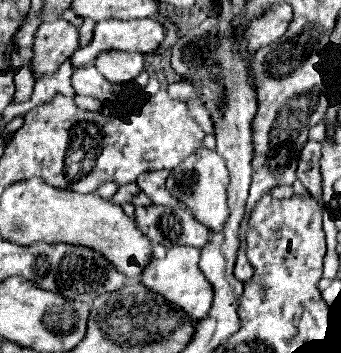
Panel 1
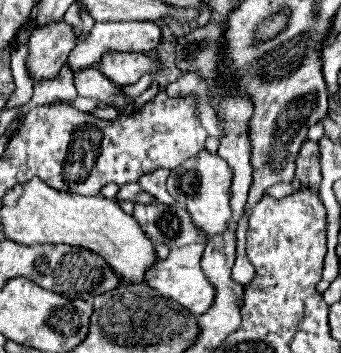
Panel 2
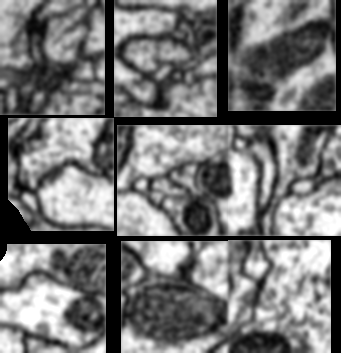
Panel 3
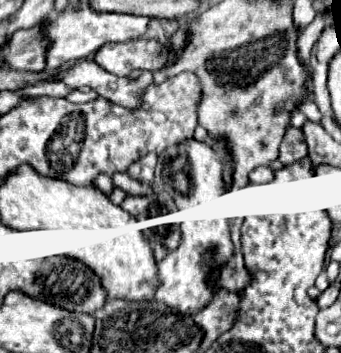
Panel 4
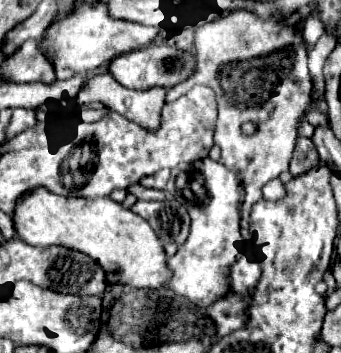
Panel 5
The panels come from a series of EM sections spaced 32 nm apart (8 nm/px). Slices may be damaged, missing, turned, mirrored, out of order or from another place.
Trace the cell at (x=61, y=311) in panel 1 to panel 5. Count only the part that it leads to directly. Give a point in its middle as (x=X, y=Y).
(x=69, y=325)

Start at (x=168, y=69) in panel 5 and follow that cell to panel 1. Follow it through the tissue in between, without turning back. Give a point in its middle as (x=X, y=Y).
(x=117, y=67)

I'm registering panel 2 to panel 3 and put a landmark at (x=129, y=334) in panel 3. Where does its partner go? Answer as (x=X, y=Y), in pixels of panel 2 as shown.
(x=98, y=342)

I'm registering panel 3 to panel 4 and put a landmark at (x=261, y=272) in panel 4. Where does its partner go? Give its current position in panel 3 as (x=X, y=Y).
(x=283, y=261)

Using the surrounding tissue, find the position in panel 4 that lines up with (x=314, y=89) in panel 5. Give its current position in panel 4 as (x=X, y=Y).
(x=302, y=78)

